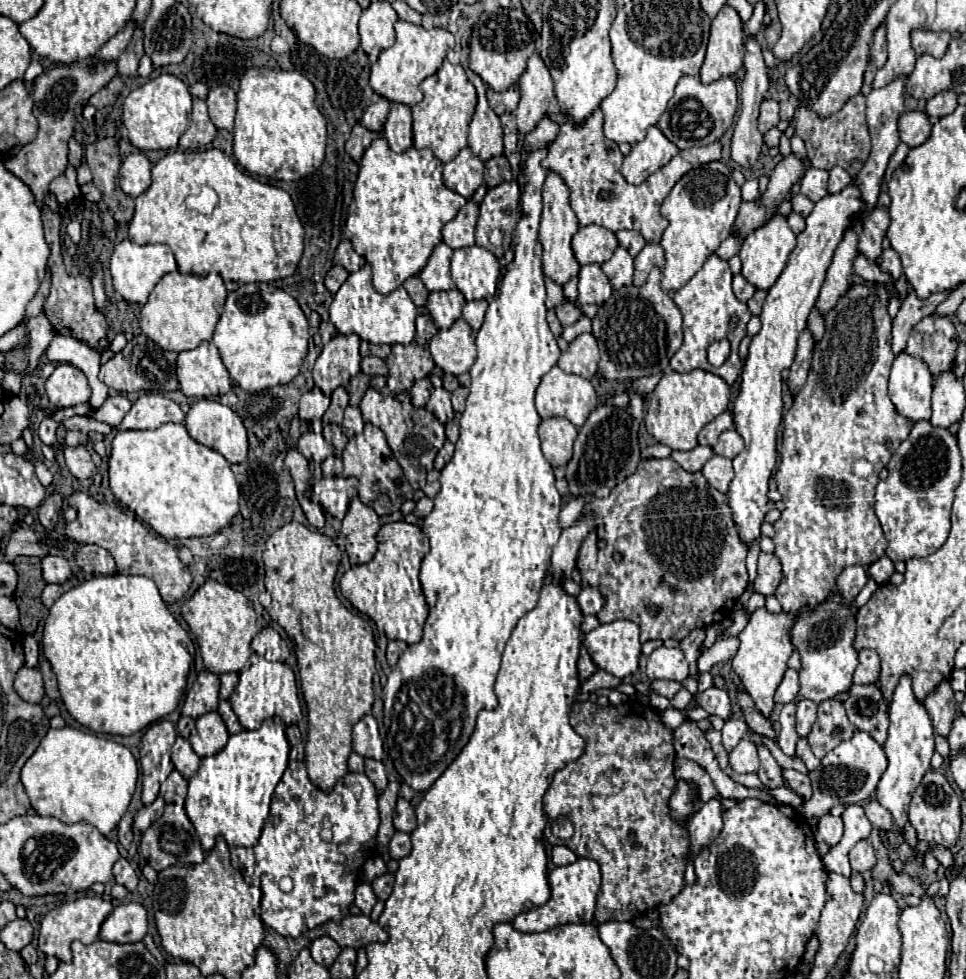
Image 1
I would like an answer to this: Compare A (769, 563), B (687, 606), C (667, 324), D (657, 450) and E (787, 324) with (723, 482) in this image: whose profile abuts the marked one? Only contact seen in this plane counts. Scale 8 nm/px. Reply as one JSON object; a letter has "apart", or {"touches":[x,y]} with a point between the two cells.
{"A":"apart","B":{"touches":[709,484]},"C":"apart","D":"apart","E":{"touches":[732,478]}}

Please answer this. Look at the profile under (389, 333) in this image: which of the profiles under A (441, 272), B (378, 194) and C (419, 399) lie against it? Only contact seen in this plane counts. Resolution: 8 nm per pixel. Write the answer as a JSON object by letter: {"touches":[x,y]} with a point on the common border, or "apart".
{"A":"apart","B":{"touches":[374,286]},"C":"apart"}

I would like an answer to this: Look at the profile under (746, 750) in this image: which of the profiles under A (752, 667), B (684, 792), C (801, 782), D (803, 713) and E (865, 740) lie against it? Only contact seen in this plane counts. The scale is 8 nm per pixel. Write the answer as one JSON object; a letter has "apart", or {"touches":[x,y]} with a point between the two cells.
{"A":"apart","B":"apart","C":"apart","D":"apart","E":"apart"}

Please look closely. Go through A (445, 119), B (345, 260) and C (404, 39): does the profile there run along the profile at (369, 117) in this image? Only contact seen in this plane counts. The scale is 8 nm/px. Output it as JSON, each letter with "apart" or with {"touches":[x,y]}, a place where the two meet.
{"A":"apart","B":"apart","C":{"touches":[384,97]}}

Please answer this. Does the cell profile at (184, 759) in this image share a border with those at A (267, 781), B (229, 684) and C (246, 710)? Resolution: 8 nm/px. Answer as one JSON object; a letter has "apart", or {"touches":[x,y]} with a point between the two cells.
{"A":{"touches":[197,769]},"B":"apart","C":"apart"}

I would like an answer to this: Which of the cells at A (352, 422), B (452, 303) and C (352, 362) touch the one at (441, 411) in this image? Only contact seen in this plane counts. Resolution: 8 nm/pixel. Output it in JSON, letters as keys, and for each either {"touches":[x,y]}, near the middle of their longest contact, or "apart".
{"A":"apart","B":"apart","C":"apart"}

